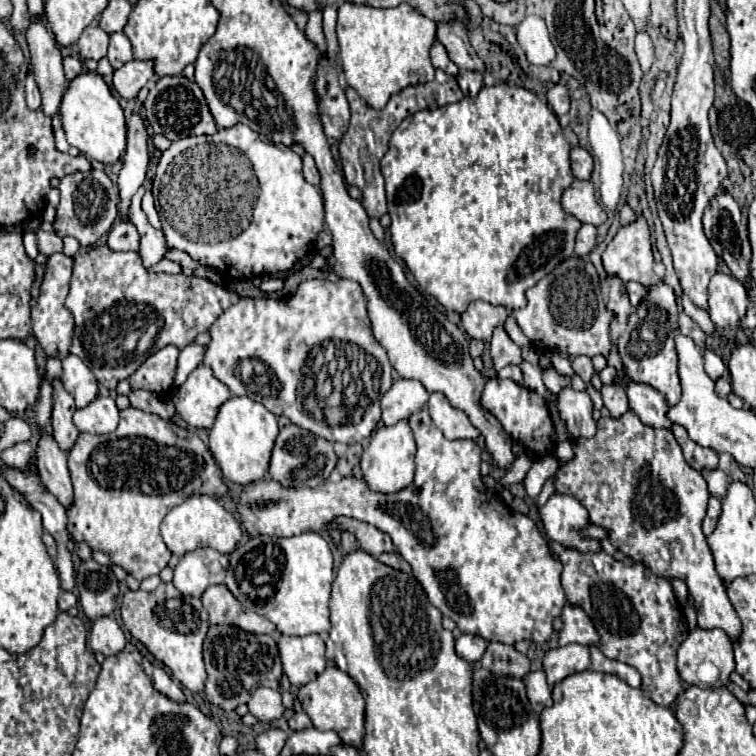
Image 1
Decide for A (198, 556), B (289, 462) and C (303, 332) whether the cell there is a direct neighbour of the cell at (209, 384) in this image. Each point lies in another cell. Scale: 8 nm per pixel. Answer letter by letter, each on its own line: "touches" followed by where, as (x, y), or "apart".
A: apart
B: apart
C: touches (217, 377)

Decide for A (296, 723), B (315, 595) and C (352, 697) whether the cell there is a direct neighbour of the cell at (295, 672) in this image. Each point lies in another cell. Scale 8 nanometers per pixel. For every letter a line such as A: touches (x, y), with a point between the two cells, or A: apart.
A: apart
B: touches (302, 635)
C: touches (315, 676)

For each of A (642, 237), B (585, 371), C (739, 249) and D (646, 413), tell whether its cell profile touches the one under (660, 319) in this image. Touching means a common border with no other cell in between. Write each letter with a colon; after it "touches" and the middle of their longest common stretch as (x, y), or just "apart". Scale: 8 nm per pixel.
A: touches (654, 283)
B: apart
C: apart
D: touches (651, 387)

